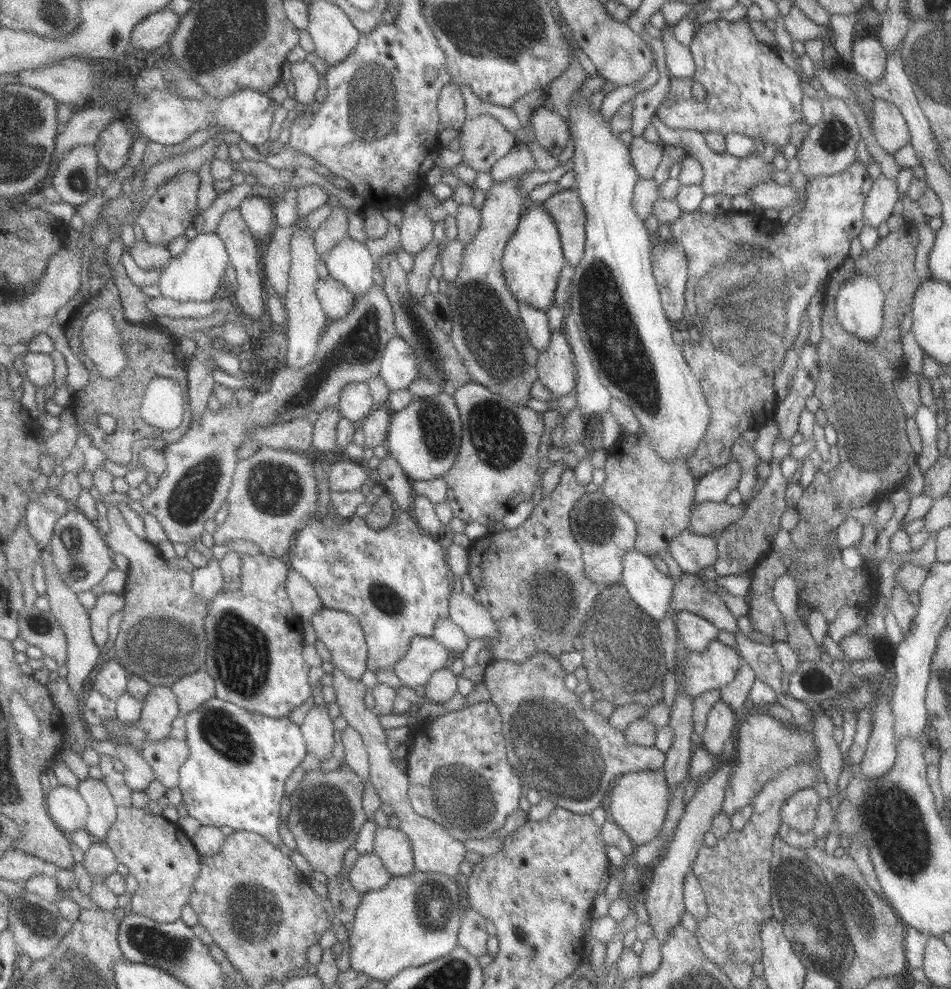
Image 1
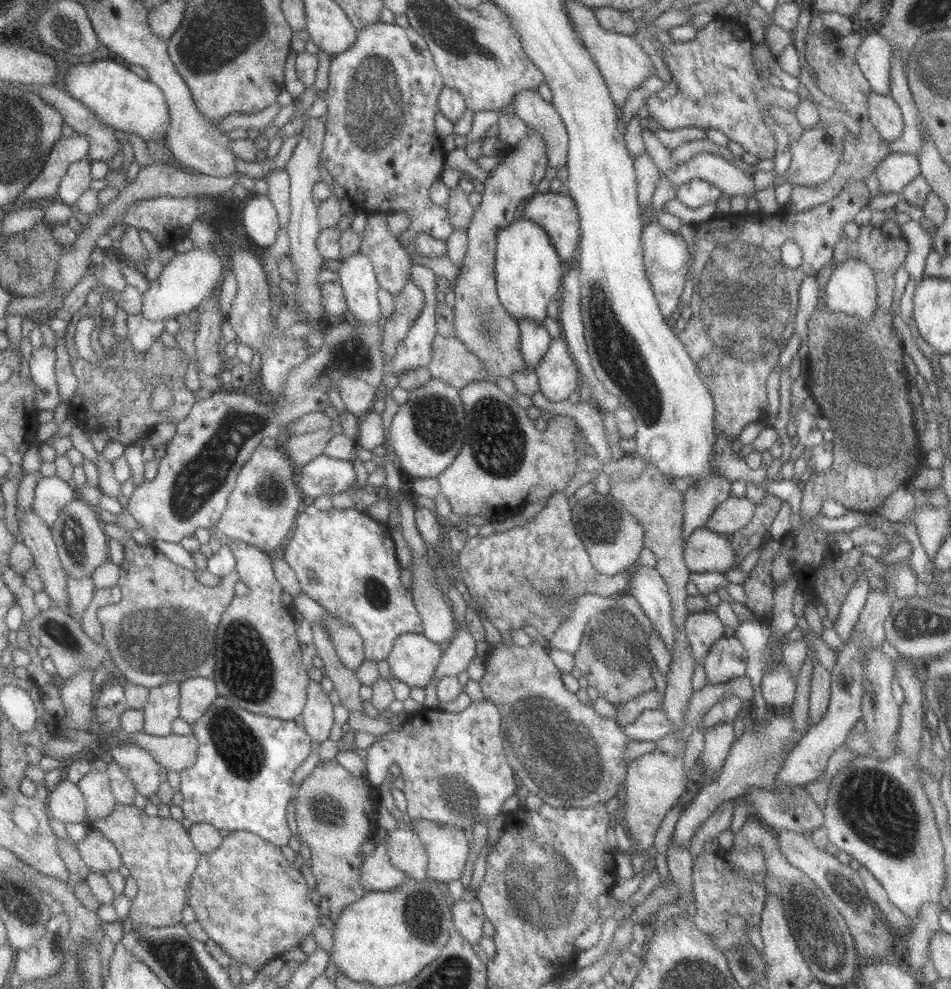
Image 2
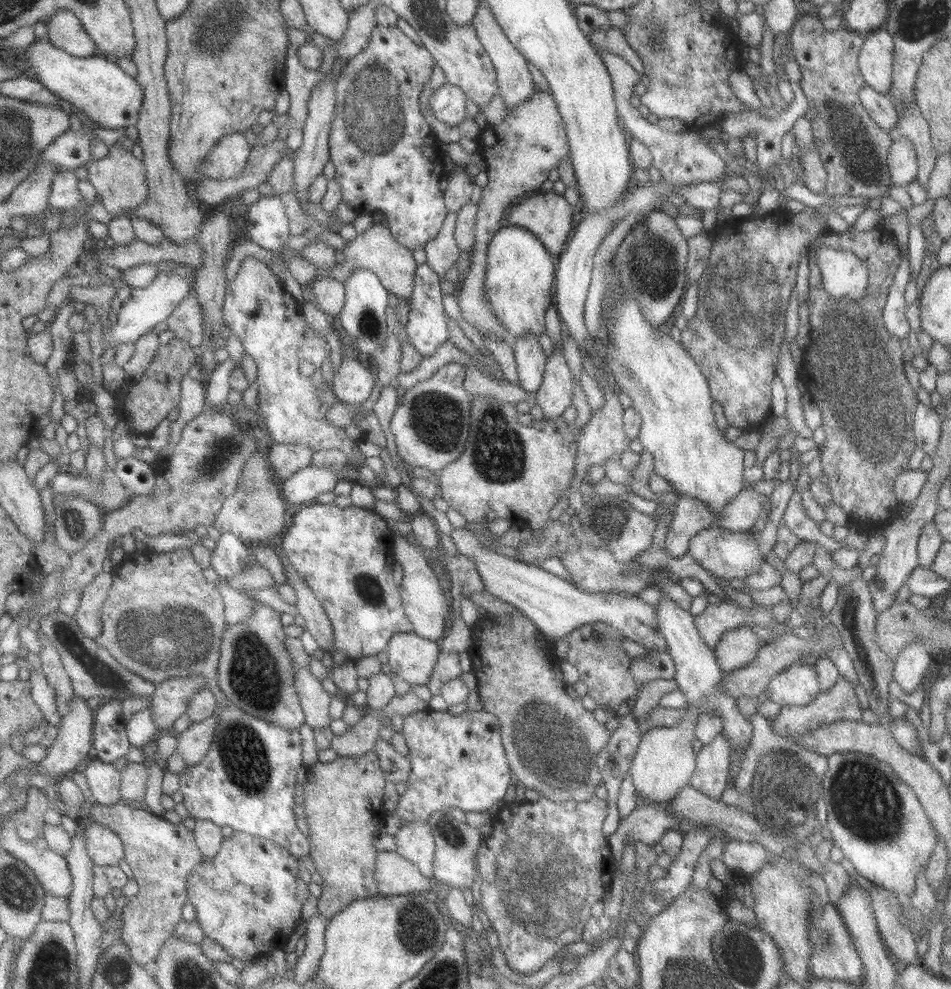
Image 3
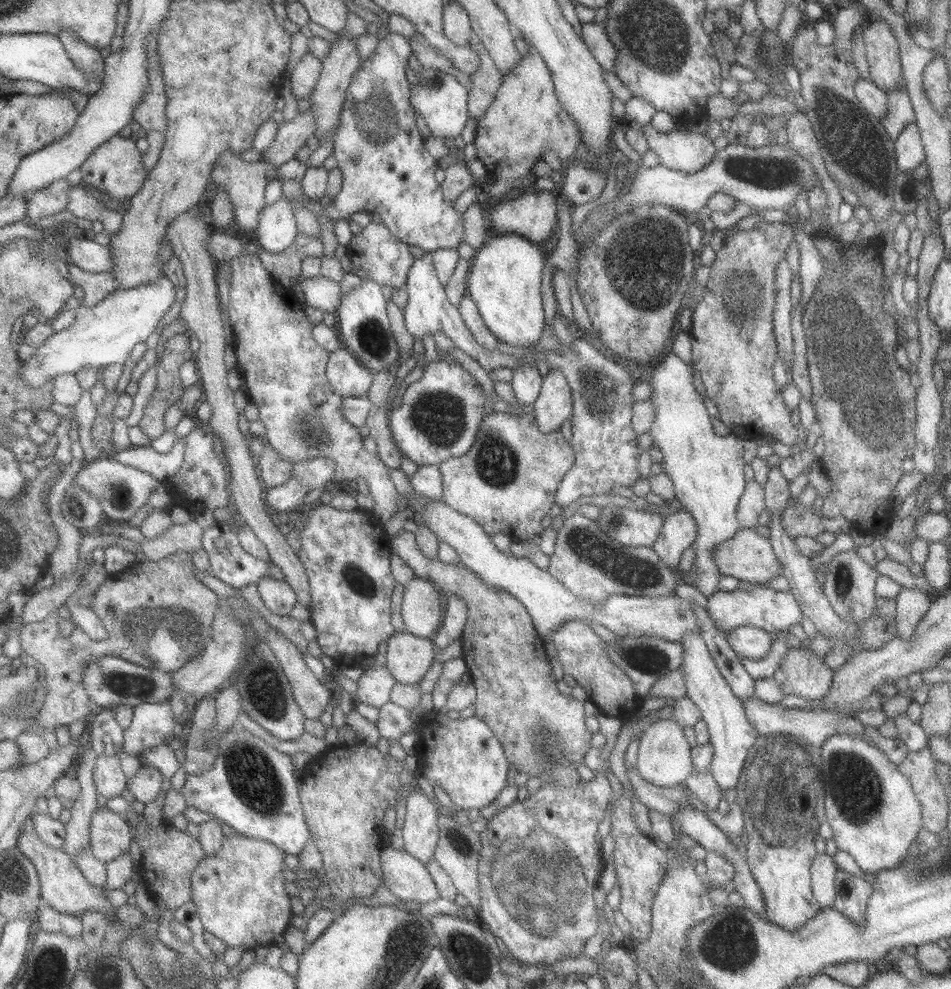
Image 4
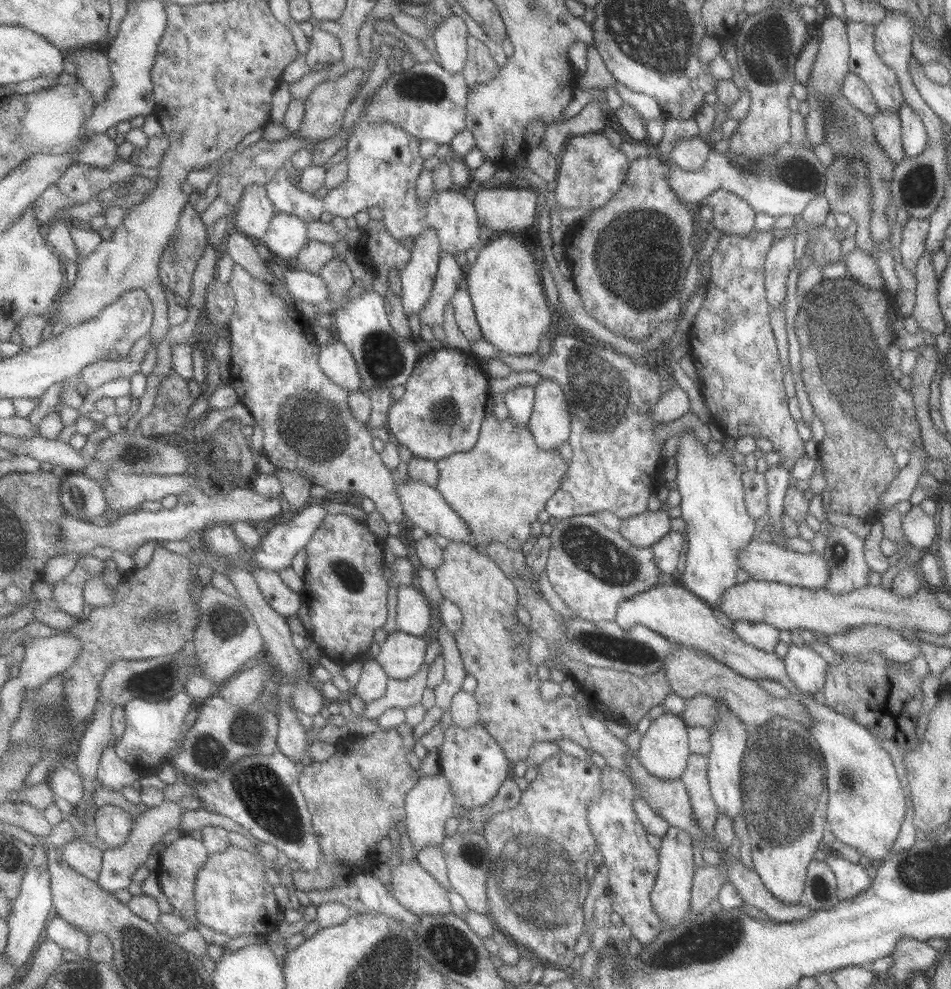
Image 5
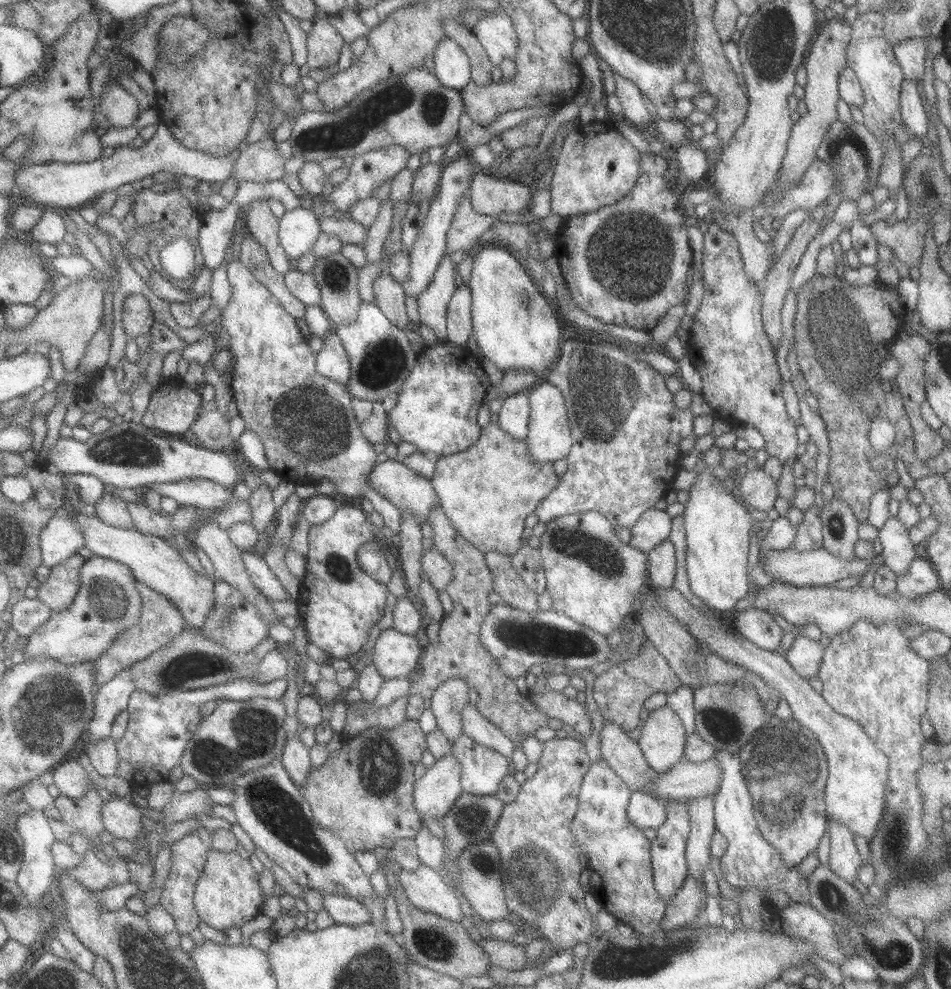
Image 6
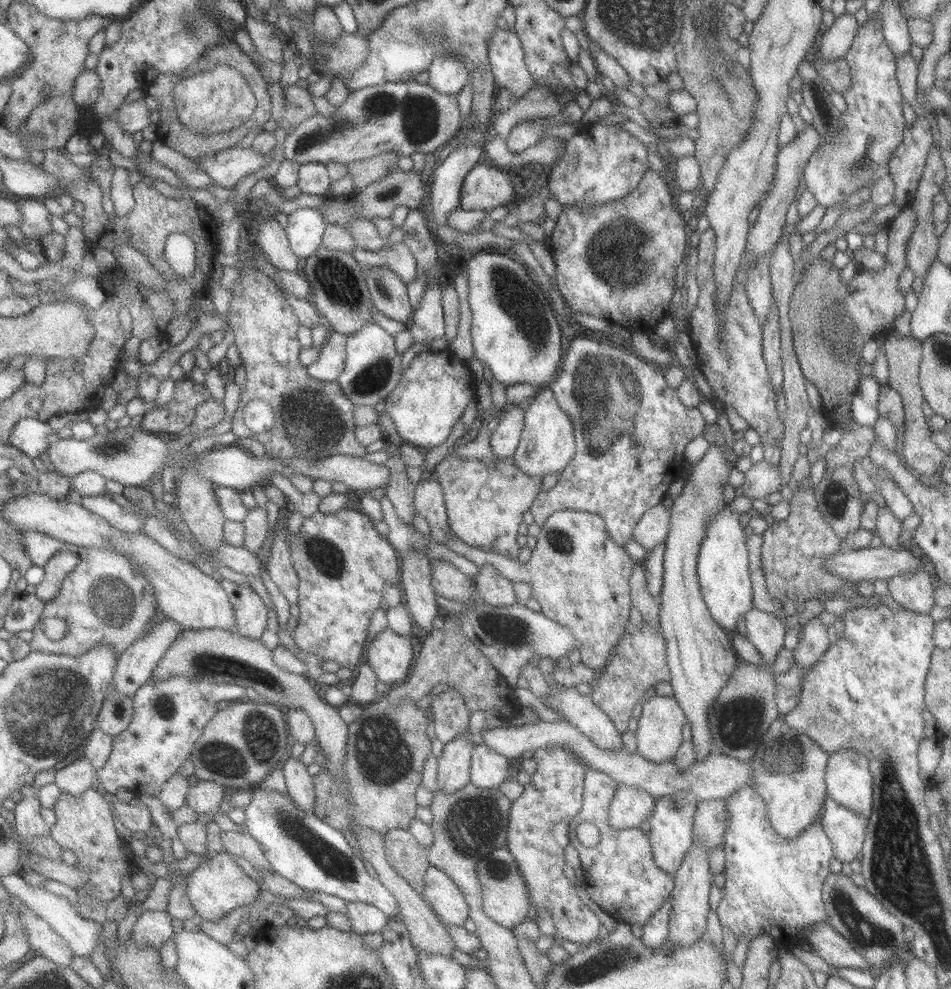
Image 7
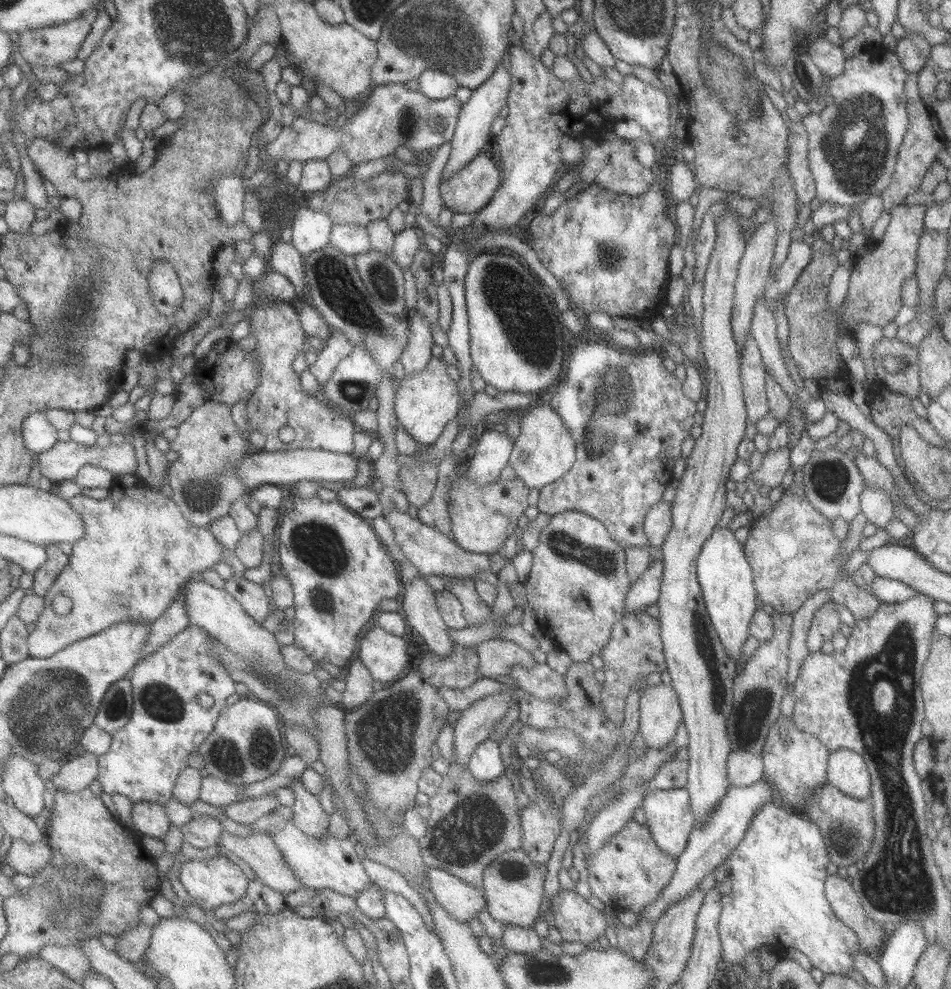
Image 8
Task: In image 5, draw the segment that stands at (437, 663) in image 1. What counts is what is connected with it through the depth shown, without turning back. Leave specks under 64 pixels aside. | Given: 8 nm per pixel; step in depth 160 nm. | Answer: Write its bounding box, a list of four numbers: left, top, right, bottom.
[375,628,429,680]

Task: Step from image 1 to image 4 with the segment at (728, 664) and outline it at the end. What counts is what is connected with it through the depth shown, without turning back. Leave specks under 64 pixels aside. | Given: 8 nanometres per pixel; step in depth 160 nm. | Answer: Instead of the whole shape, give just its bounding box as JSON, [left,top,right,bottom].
[726,627,772,661]

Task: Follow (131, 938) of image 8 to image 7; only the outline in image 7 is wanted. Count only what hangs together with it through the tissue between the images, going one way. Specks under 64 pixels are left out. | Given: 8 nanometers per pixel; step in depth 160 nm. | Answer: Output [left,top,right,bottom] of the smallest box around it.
[131,910,174,950]

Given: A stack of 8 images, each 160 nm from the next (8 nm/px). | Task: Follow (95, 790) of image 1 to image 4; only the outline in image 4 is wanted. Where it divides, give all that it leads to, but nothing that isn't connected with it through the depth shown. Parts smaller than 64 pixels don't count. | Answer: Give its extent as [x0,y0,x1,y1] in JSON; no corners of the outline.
[94,755,128,800]

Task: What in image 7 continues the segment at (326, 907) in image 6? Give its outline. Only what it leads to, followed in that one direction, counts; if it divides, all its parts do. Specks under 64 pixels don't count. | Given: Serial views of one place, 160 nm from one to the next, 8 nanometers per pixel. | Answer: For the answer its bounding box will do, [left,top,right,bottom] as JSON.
[346,902,390,934]

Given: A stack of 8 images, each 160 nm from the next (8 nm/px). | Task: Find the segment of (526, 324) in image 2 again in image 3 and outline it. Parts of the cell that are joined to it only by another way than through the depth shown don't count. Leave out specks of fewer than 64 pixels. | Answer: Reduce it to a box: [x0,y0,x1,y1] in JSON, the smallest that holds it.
[514,334,548,394]

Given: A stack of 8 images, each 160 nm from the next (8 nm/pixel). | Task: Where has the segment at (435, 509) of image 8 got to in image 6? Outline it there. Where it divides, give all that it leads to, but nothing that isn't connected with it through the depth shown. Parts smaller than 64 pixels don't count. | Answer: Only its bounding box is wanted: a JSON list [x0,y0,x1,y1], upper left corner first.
[538,511,649,636]

